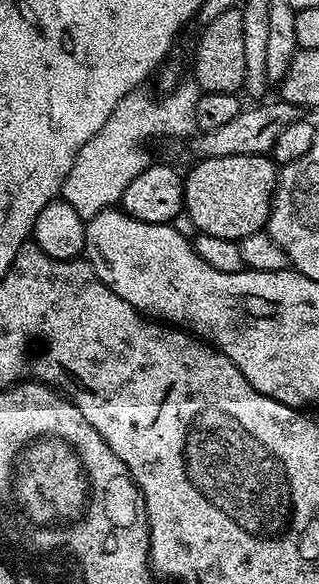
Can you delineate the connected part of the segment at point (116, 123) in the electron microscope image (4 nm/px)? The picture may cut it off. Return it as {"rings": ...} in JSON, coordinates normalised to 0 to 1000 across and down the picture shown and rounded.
{"rings":[[[605,139],[571,142],[549,156],[527,158],[511,170],[480,170],[451,158],[455,154],[436,152],[389,164],[376,180],[364,180],[364,187],[351,187],[351,200],[339,200],[339,207],[326,207],[313,228],[301,228],[301,235],[288,235],[288,241],[276,241],[276,248],[263,248],[263,255],[251,255],[251,262],[238,262],[238,276],[226,276],[226,296],[213,296],[188,337],[204,348],[226,351],[226,358],[238,358],[238,365],[251,365],[257,375],[285,375],[301,372],[301,365],[342,361],[361,351],[379,349],[389,324],[401,324],[404,313],[420,305],[439,303],[439,296],[451,296],[451,289],[476,277],[476,267],[458,260],[458,245],[508,236],[577,236],[574,240],[580,240],[621,224],[614,173],[627,151],[618,142]]]}

